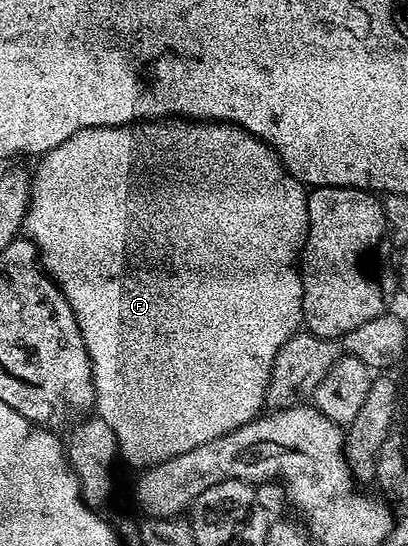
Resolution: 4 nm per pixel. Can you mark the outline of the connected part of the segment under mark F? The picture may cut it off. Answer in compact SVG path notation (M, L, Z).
M140 121L122 127L90 127L73 133L67 141L61 141L53 149L49 149L38 160L35 169L30 172L31 195L28 197L27 213L23 219L22 230L26 238L34 243L39 250L39 259L43 271L50 276L56 287L59 287L65 301L69 303L77 325L80 327L81 337L84 339L85 349L88 351L89 361L92 367L92 383L95 386L94 410L98 418L113 429L116 441L119 445L122 458L136 463L139 469L154 467L156 463L164 463L181 453L189 453L189 449L197 449L197 445L205 445L241 425L256 418L264 410L264 399L269 385L270 370L273 369L274 358L277 351L285 341L293 337L300 330L303 323L303 277L297 264L301 259L301 252L307 242L307 196L304 184L287 171L282 159L267 146L263 140L255 135L250 135L243 127L237 127L233 123L220 123L218 121L175 121L172 127L166 127L163 121Z

